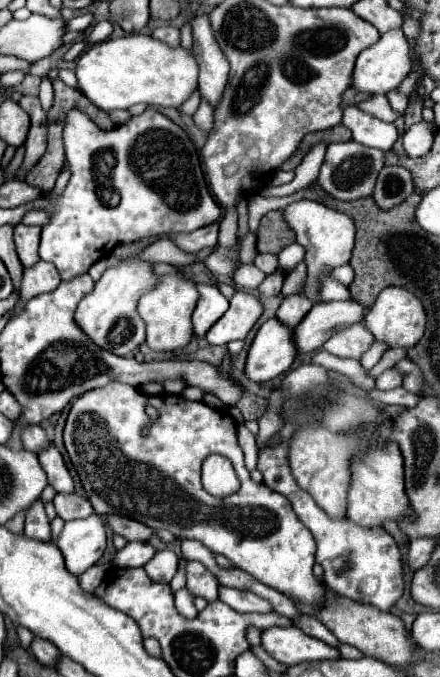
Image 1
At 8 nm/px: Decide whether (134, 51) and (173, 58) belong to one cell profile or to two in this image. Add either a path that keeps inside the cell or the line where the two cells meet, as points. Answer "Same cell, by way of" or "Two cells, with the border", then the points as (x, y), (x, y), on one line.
Same cell, by way of (153, 57)

